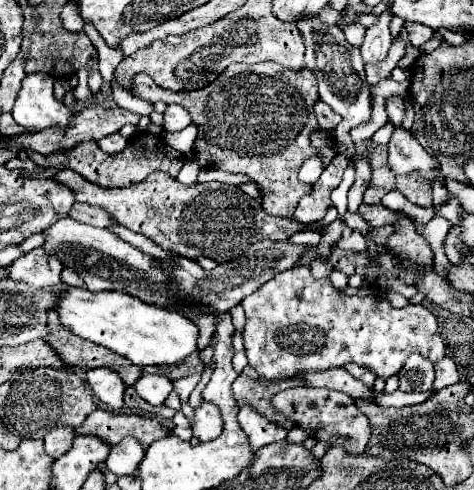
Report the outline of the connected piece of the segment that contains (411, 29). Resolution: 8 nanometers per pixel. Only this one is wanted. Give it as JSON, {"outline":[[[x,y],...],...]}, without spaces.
{"outline":[[[415,22],[406,23],[407,33],[409,34],[409,41],[415,45],[415,47],[421,47],[427,39],[433,37],[433,29],[425,27],[425,25]]]}

